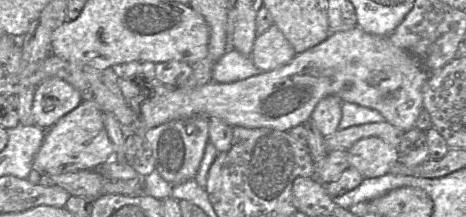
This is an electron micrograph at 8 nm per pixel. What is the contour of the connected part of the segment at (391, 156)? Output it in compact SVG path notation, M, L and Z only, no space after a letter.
M378 137L357 141L347 150L350 167L355 168L364 178L376 178L388 174L399 162L397 148Z

